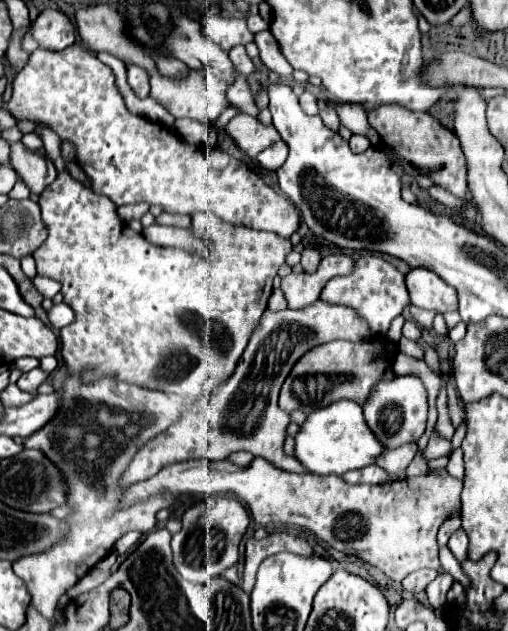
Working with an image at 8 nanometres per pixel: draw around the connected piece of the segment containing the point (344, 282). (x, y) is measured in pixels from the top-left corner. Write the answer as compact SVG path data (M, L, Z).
M365 254L361 258L357 258L357 268L353 270L353 276L337 276L333 280L329 280L329 284L323 288L321 292L321 300L329 302L329 304L343 304L343 306L351 306L355 308L355 312L369 320L371 332L379 338L383 338L389 330L389 324L395 316L399 316L403 312L405 306L411 306L411 316L419 322L419 326L423 330L431 330L433 328L433 318L437 316L437 312L433 310L419 310L411 304L407 288L405 288L405 276L387 260L383 260L381 256L375 254Z

